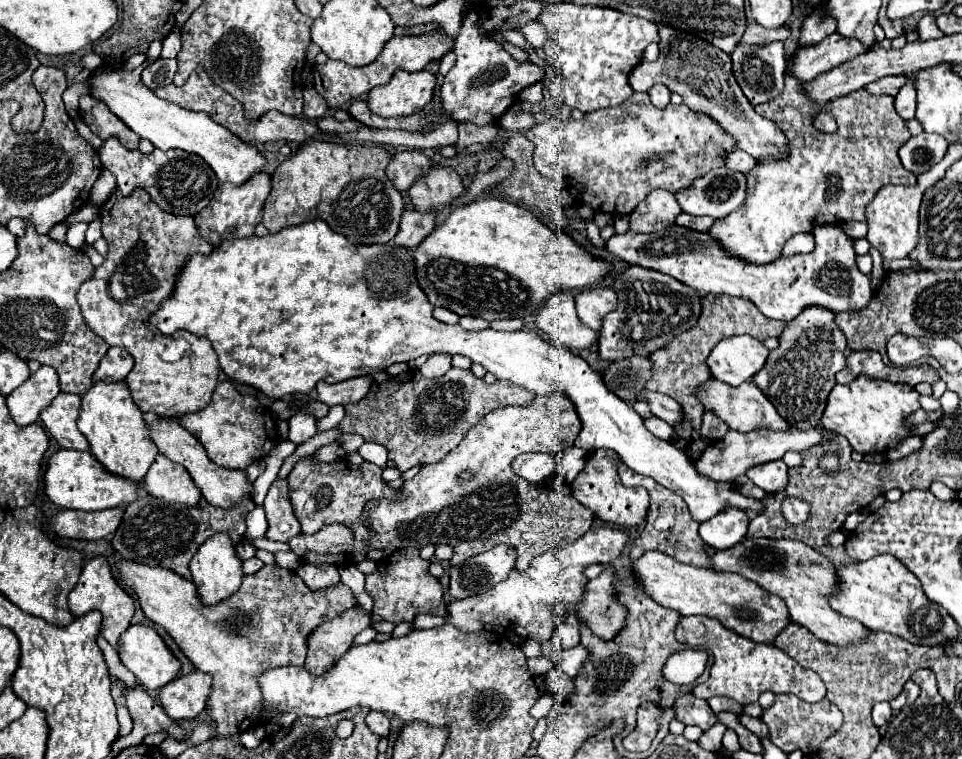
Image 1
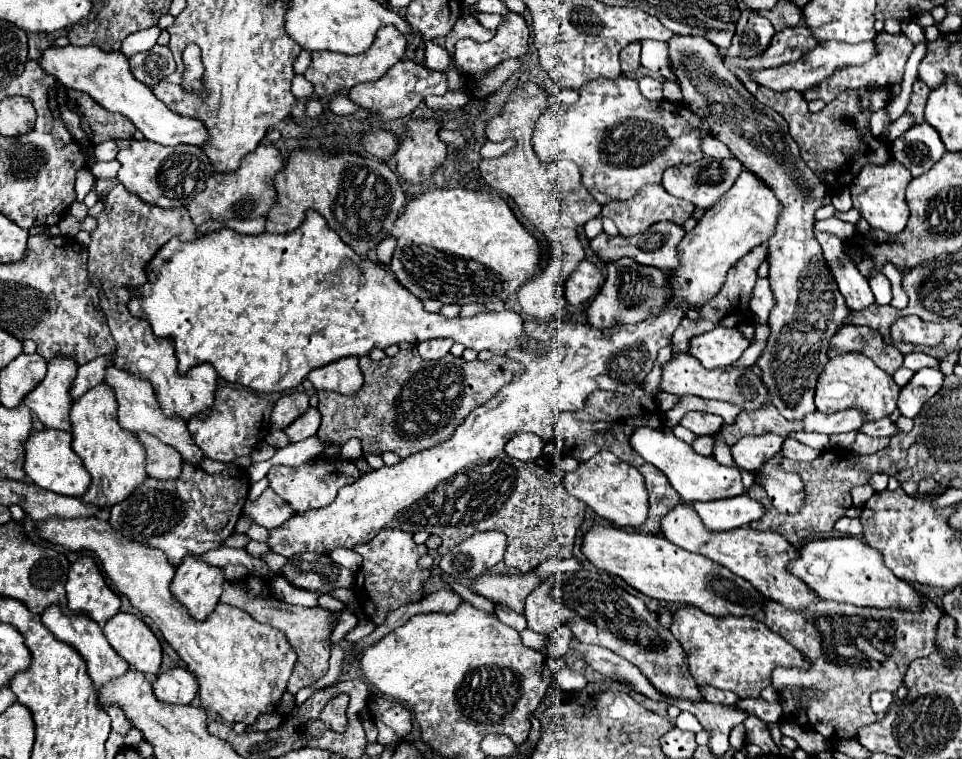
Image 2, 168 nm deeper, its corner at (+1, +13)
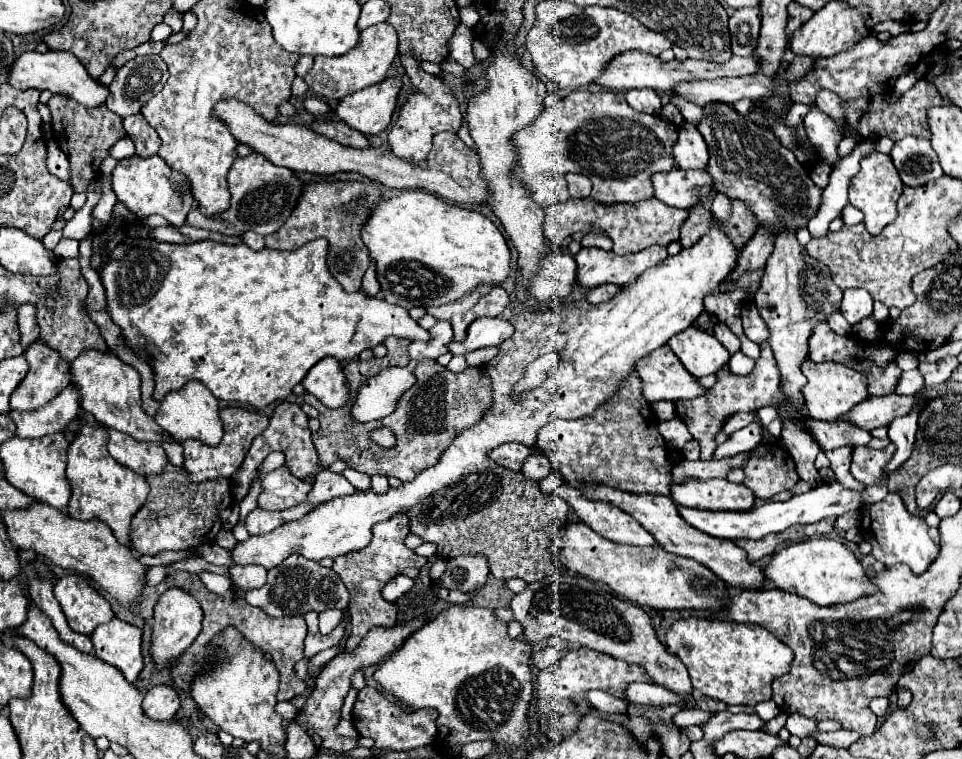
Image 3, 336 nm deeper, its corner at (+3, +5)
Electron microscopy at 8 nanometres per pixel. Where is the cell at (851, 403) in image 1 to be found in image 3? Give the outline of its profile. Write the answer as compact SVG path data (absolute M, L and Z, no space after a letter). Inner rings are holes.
M804 362L802 372L806 376L806 386L802 388L804 394L804 406L810 412L812 418L840 418L846 412L850 412L852 406L860 404L862 400L868 398L866 390L866 378L838 362Z

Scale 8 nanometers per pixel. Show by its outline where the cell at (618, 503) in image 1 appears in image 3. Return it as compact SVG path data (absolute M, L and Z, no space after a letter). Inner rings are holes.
M562 484L556 492L564 498L576 512L576 516L588 524L596 534L628 546L656 546L658 542L652 538L648 530L644 530L632 516L622 514L616 506L608 506L604 502L588 502L580 498L580 490Z

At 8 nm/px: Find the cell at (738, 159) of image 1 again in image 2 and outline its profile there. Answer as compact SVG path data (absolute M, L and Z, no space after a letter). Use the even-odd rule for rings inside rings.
M706 136L702 140L702 150L706 156L712 156L716 160L722 160L722 158L734 158L734 154L730 152L730 148L722 142L718 142L714 136Z

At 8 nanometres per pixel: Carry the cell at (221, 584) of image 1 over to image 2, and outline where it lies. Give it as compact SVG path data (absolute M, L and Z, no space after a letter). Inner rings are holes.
M188 554L182 560L182 566L176 568L176 576L174 576L174 582L172 582L172 592L178 598L178 602L182 602L196 620L204 620L214 610L214 606L218 604L218 600L222 596L222 590L224 590L222 588L224 582L226 582L226 576L224 576L222 568L204 562L200 556Z

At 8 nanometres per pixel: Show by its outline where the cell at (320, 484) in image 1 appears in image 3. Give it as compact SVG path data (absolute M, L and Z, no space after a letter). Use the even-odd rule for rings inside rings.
M276 468L262 478L262 490L258 496L258 508L262 510L286 510L306 500L312 484L288 474L284 468Z

